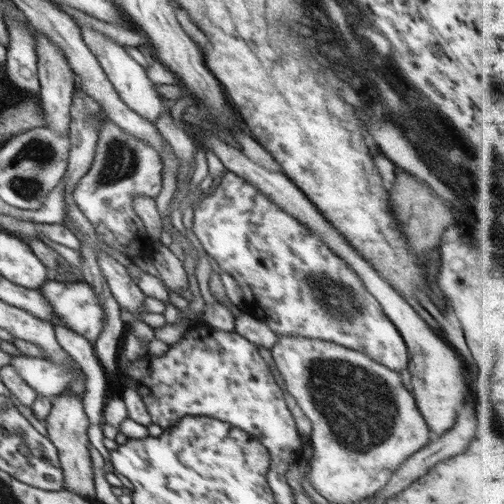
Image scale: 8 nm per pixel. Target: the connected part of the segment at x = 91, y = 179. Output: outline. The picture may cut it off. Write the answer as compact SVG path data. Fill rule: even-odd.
M106 119L98 133L94 162L73 191L76 205L94 225L98 240L125 262L134 256L152 258L154 242L148 236L143 220L132 208L132 200L136 196L156 198L162 189L162 167L158 151L148 141L126 133L116 123Z

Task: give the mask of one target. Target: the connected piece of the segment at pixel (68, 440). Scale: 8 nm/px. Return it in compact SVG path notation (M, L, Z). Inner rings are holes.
M76 393L60 394L51 400L51 405L50 413L41 428L58 451L64 477L63 488L84 498L94 497L96 490L92 474L92 458L88 449L90 442L87 436L90 424L84 410L83 398Z

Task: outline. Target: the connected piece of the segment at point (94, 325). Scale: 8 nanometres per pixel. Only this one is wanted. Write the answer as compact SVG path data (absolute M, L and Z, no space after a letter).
M47 281L38 291L50 301L60 324L80 333L91 343L102 334L106 313L100 297L86 281L61 283Z

